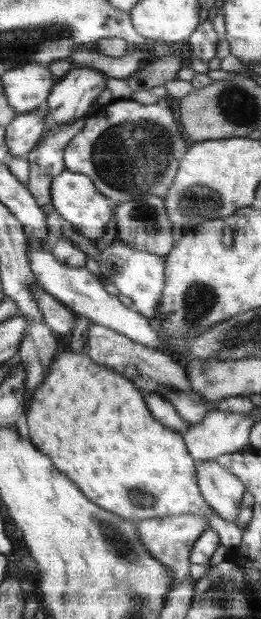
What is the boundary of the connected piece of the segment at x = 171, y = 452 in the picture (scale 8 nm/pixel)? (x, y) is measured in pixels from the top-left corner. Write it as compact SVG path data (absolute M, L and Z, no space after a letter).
M64 351L54 355L48 375L34 389L25 415L30 440L36 449L48 455L56 470L68 474L84 496L100 508L134 522L180 514L205 516L209 529L218 532L220 545L233 549L241 544L243 531L234 523L219 518L205 504L184 435L156 420L134 383L114 369L93 361L88 352Z

